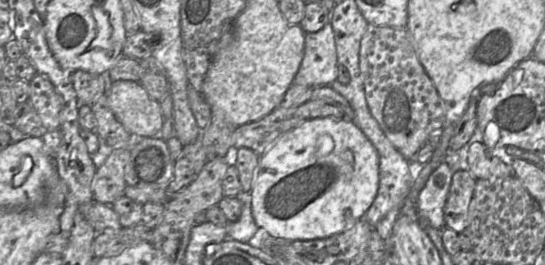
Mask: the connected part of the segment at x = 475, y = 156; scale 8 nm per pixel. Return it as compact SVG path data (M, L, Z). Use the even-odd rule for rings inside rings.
M474 142L468 150L470 173L475 179L496 180L514 175L511 165L491 155L482 142Z

